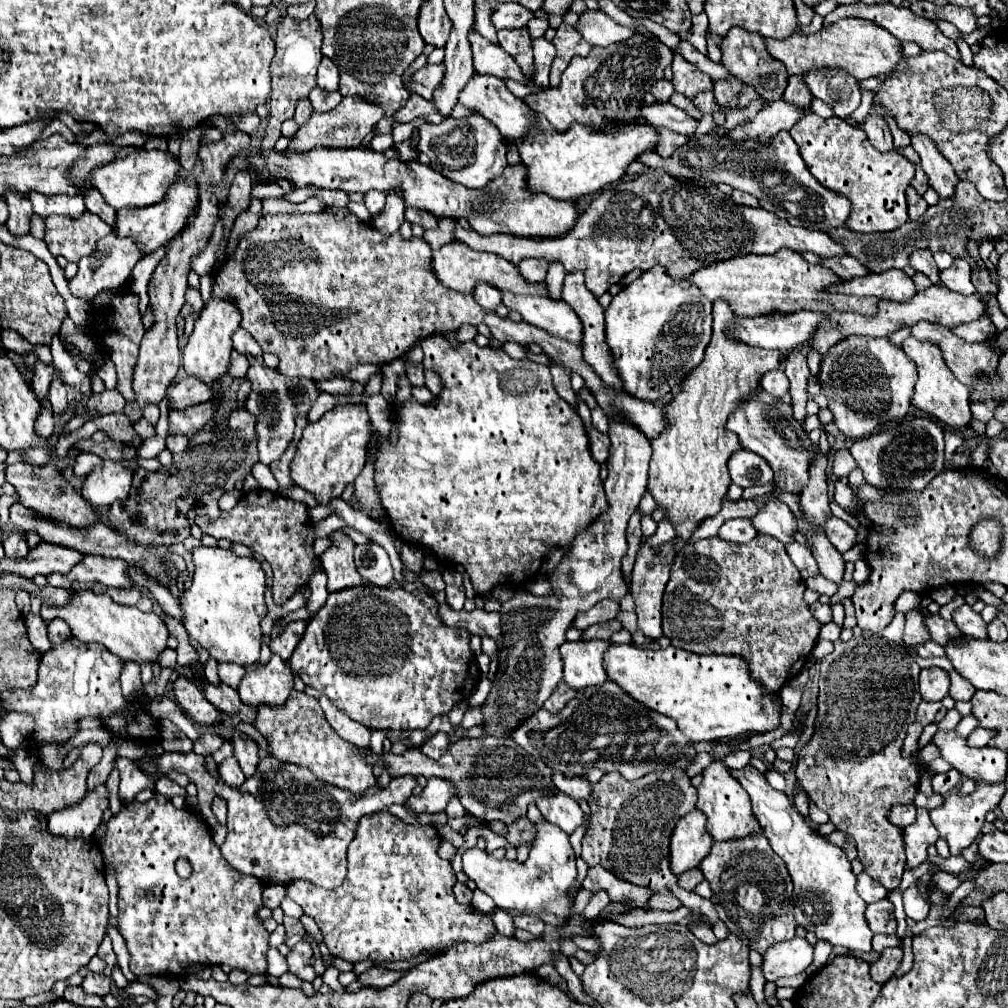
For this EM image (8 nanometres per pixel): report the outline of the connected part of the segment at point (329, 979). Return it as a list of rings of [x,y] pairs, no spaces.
[[[328,967],[326,969],[326,973],[321,976],[324,979],[324,983],[326,985],[330,985],[332,987],[332,991],[338,991],[338,993],[344,993],[346,991],[346,987],[344,985],[340,985],[338,981],[336,981],[336,969],[334,967]]]

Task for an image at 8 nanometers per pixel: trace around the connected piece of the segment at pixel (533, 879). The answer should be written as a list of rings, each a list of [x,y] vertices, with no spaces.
[[[540,821],[536,823],[534,847],[530,849],[528,863],[495,859],[478,847],[464,851],[462,855],[462,871],[478,885],[480,891],[490,895],[500,909],[516,909],[526,915],[540,915],[542,911],[550,911],[556,915],[570,915],[572,901],[566,897],[568,889],[576,879],[576,863],[574,851],[568,841],[568,835],[558,829],[554,823]]]

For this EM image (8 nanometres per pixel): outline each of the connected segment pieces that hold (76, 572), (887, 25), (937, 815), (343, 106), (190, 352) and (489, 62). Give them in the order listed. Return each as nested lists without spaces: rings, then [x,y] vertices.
[[[84,555],[84,559],[70,569],[70,573],[52,573],[48,583],[52,587],[70,589],[76,581],[80,583],[102,583],[106,587],[132,587],[126,575],[128,563],[120,559],[106,559],[100,555]]]
[[[864,3],[840,5],[840,7],[836,7],[830,15],[824,17],[824,27],[832,25],[834,21],[838,21],[838,19],[842,19],[842,17],[860,17],[860,19],[874,21],[876,25],[884,27],[886,31],[890,31],[898,41],[912,41],[912,43],[916,43],[918,47],[922,47],[922,51],[944,51],[944,53],[948,53],[948,55],[954,59],[960,57],[956,43],[954,43],[952,39],[948,39],[948,37],[936,27],[934,21],[928,21],[928,19],[924,19],[924,17],[918,17],[918,15],[914,15],[914,13],[912,13],[910,9],[906,9],[906,7],[894,7],[894,5],[890,5],[890,3],[880,3],[880,5],[870,5],[870,7],[864,5]]]
[[[976,781],[974,793],[970,793],[970,795],[960,795],[960,793],[954,791],[952,795],[948,795],[948,797],[944,799],[944,803],[942,803],[940,807],[936,807],[936,809],[930,811],[930,819],[932,819],[934,827],[940,831],[940,837],[948,841],[950,855],[956,855],[956,857],[958,857],[958,855],[962,855],[962,851],[964,851],[968,845],[974,843],[976,835],[980,833],[980,829],[982,829],[982,825],[984,825],[984,815],[986,815],[988,811],[992,811],[992,809],[1000,803],[1000,799],[1002,799],[1004,793],[1006,793],[1004,781],[1000,781],[1000,783]]]
[[[348,95],[342,103],[328,113],[314,113],[296,133],[296,151],[304,153],[316,145],[322,147],[360,147],[362,139],[376,127],[376,123],[384,117],[384,109],[356,95]]]
[[[212,297],[200,313],[200,319],[194,325],[192,335],[182,351],[182,367],[188,375],[196,377],[202,383],[220,381],[230,367],[230,351],[232,351],[232,333],[240,327],[240,311],[226,299]]]
[[[470,29],[468,41],[470,41],[470,47],[472,47],[474,71],[476,73],[494,75],[494,77],[500,77],[500,79],[514,79],[522,85],[528,85],[528,81],[524,81],[516,61],[502,47],[480,37],[480,33],[476,33],[476,29]]]

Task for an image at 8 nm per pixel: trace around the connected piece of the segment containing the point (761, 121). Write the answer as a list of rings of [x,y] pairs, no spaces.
[[[776,101],[776,103],[766,103],[766,107],[750,121],[750,123],[746,123],[746,125],[738,125],[738,127],[734,127],[732,131],[728,131],[728,135],[734,139],[734,141],[742,141],[742,139],[756,139],[756,141],[768,141],[768,139],[772,139],[780,129],[792,129],[802,117],[804,117],[804,113],[808,111],[810,107],[806,107],[806,109],[800,109],[800,107],[796,107],[796,105],[790,105],[790,103],[786,103],[786,101]]]

